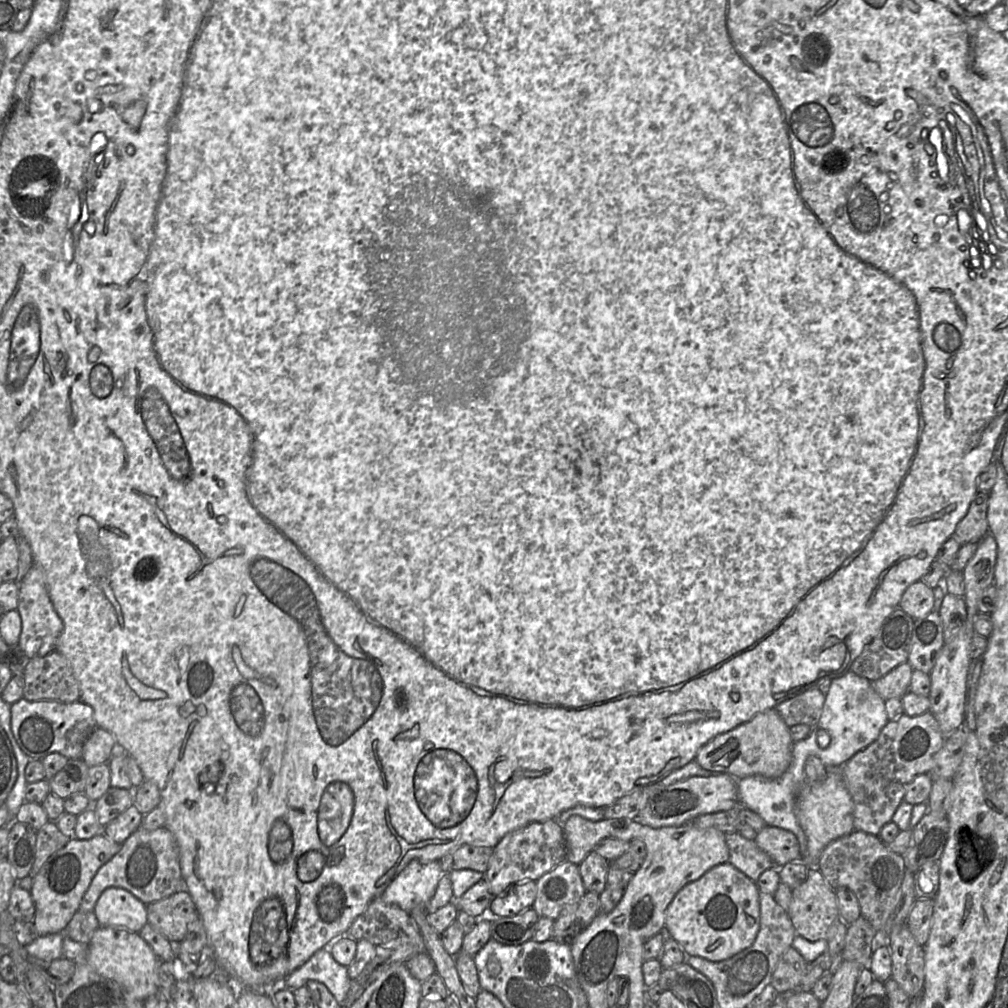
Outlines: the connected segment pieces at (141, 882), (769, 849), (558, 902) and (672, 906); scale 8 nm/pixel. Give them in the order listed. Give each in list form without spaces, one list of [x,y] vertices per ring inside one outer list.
[[[141,826],[122,843],[121,849],[102,865],[85,892],[79,910],[94,911],[102,892],[109,887],[121,887],[146,905],[167,898],[183,887],[183,878],[176,841],[166,827],[146,830]]]
[[[767,825],[754,840],[771,857],[777,870],[788,862],[802,860],[798,839],[788,830]]]
[[[564,860],[537,881],[533,908],[539,917],[556,920],[567,908],[578,903],[586,893],[579,866]]]
[[[729,862],[719,864],[677,892],[666,909],[664,927],[687,956],[698,956],[712,962],[729,959],[750,947],[756,939],[760,928],[759,893],[756,882],[732,864]]]

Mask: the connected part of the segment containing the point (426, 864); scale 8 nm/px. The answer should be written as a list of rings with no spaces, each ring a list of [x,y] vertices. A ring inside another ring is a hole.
[[[411,860],[406,867],[390,882],[382,893],[382,899],[388,903],[399,906],[410,913],[414,908],[424,908],[435,894],[440,878],[445,874],[439,861]]]

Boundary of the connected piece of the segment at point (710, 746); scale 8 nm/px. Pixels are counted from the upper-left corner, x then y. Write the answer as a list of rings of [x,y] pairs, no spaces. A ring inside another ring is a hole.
[[[770,708],[737,727],[716,735],[698,750],[694,760],[705,770],[727,773],[736,779],[747,776],[777,778],[790,766],[794,743],[790,727],[775,708]]]

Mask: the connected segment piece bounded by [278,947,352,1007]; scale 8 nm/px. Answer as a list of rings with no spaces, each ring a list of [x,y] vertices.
[[[328,949],[316,951],[302,966],[297,968],[278,986],[292,990],[302,987],[308,981],[315,980],[327,986],[331,994],[342,1007],[347,999],[352,980],[348,976],[348,967],[339,964]]]

